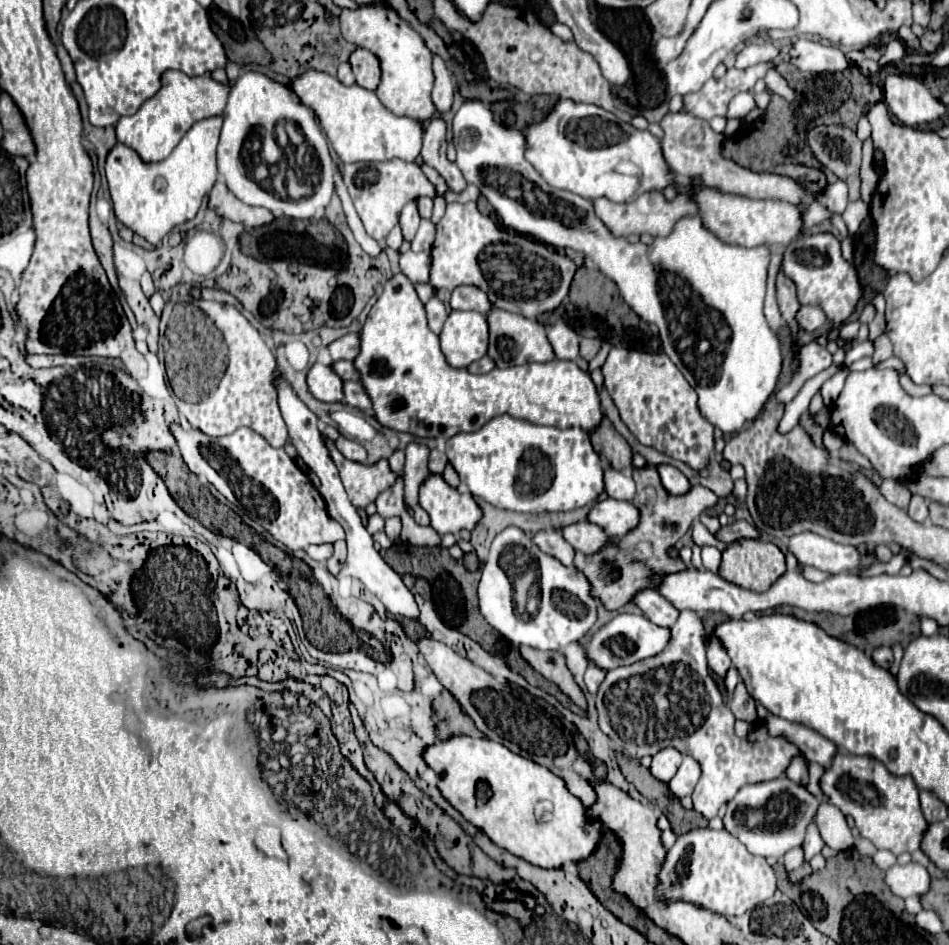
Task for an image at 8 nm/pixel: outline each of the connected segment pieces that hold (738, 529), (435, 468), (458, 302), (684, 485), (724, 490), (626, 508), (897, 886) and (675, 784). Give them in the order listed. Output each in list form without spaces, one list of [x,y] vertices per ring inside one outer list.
[[[734,521],[734,523],[726,525],[726,527],[722,527],[716,533],[716,537],[720,541],[724,541],[724,543],[734,543],[738,539],[760,539],[760,533],[758,533],[756,527],[752,527],[746,521]]]
[[[432,449],[430,451],[430,463],[428,463],[428,467],[430,467],[432,473],[442,473],[444,467],[446,467],[446,463],[448,463],[448,459],[446,459],[446,455],[440,449]]]
[[[456,287],[452,291],[452,299],[450,299],[452,309],[472,309],[478,313],[490,313],[494,307],[490,305],[490,299],[486,293],[482,293],[482,289],[478,287]]]
[[[656,465],[656,469],[658,469],[662,485],[664,485],[664,489],[668,493],[682,495],[682,493],[686,493],[690,489],[690,481],[676,467],[672,467],[672,465]]]
[[[712,461],[704,471],[694,471],[694,475],[702,477],[702,485],[712,489],[718,497],[730,497],[732,495],[732,489],[734,489],[734,481],[730,477],[728,471],[724,471],[720,467],[720,463]]]
[[[602,499],[598,501],[588,519],[596,525],[600,525],[608,535],[612,537],[624,537],[626,533],[630,533],[630,529],[638,527],[640,521],[640,513],[638,509],[628,503],[628,501],[614,501],[614,499]]]
[[[918,863],[908,865],[892,865],[886,871],[886,883],[898,897],[910,897],[910,895],[922,895],[930,889],[930,875],[924,867]]]
[[[684,757],[678,773],[674,775],[674,779],[668,783],[670,785],[670,791],[678,797],[678,799],[684,799],[686,795],[692,795],[694,791],[694,785],[698,783],[702,775],[702,769],[698,765],[698,761],[694,761],[694,757]]]

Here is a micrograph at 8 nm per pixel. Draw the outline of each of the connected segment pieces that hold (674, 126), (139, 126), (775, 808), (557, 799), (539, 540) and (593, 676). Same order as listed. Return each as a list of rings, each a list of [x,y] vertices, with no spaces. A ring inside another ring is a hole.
[[[668,113],[660,127],[664,129],[662,139],[662,153],[668,163],[668,167],[682,179],[698,179],[702,187],[718,189],[726,195],[742,195],[750,199],[778,199],[778,201],[790,201],[790,203],[802,203],[806,197],[806,189],[790,177],[776,175],[776,173],[754,173],[750,169],[740,167],[734,161],[728,161],[720,155],[720,147],[724,141],[722,133],[714,133],[708,125],[708,121],[702,121],[690,113]]]
[[[166,71],[162,75],[162,89],[150,97],[138,113],[122,117],[116,125],[120,143],[132,147],[144,161],[162,161],[180,143],[182,135],[200,119],[222,115],[230,85],[220,85],[210,77],[188,77],[180,71]]]
[[[786,775],[762,781],[754,785],[744,785],[736,797],[728,803],[724,815],[724,827],[730,835],[746,845],[752,855],[778,857],[782,859],[790,849],[804,845],[806,827],[814,823],[820,801],[800,783],[788,779]]]
[[[456,735],[430,745],[424,757],[440,777],[438,787],[442,795],[472,825],[512,855],[538,867],[560,869],[564,863],[584,861],[600,847],[604,825],[598,819],[586,817],[588,807],[566,789],[566,783],[550,769],[518,757],[502,743]],[[538,801],[550,801],[552,811],[536,815]]]
[[[546,529],[546,531],[538,531],[532,539],[544,553],[556,557],[562,565],[570,567],[574,561],[574,547],[554,529]]]
[[[588,665],[586,669],[586,675],[584,675],[584,681],[586,681],[586,687],[590,693],[596,693],[600,683],[604,681],[606,677],[606,671],[604,669],[598,669],[598,665]]]

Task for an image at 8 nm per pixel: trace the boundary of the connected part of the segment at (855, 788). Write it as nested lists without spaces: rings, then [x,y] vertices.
[[[838,753],[834,757],[834,763],[830,769],[826,769],[824,777],[820,779],[822,791],[830,797],[830,803],[836,805],[844,815],[854,817],[856,827],[860,831],[860,835],[864,839],[870,839],[878,849],[888,849],[894,855],[900,855],[904,851],[912,853],[916,849],[920,849],[922,845],[922,833],[926,833],[928,829],[928,821],[922,817],[922,807],[918,801],[918,787],[912,783],[912,777],[896,777],[892,773],[888,773],[888,769],[872,759],[872,757],[858,757],[858,755],[844,755]]]

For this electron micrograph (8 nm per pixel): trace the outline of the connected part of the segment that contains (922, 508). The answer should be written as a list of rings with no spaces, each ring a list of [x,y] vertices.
[[[912,497],[912,501],[910,501],[910,507],[908,507],[908,515],[914,519],[914,521],[920,521],[920,523],[924,523],[926,521],[926,517],[928,517],[928,503],[924,501],[924,499],[920,499],[920,497]]]

